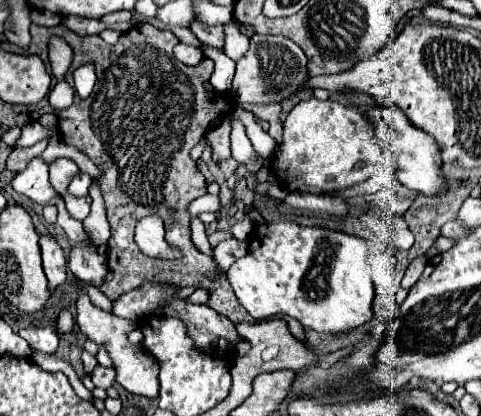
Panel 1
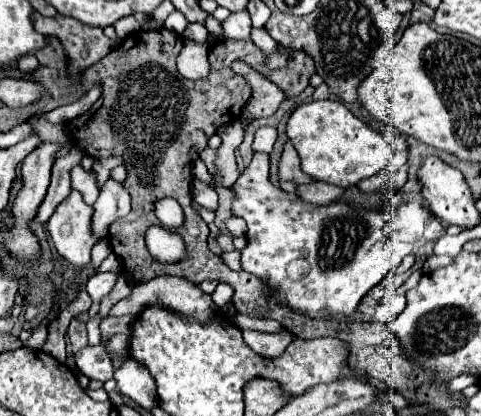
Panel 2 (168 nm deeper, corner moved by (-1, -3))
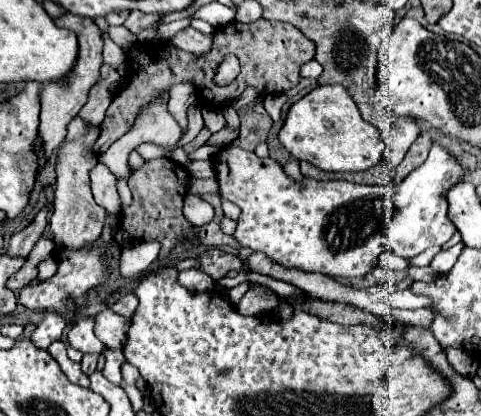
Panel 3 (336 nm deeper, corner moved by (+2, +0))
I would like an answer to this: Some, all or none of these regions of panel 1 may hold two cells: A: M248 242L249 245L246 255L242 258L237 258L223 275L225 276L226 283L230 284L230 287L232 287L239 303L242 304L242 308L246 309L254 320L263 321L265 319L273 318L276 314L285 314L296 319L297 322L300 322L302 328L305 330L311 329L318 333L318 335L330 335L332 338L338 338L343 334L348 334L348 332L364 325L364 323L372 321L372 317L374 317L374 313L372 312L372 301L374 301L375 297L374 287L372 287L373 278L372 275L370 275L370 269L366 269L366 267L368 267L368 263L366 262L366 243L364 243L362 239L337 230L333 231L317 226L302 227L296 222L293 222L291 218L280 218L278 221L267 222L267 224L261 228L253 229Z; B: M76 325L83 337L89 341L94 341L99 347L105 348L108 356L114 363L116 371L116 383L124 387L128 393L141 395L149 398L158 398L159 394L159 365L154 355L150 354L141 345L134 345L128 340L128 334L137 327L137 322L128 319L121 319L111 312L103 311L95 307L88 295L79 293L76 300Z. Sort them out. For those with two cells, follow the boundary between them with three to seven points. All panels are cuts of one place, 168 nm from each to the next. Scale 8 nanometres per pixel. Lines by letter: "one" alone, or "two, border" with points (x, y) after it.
A: one
B: one

